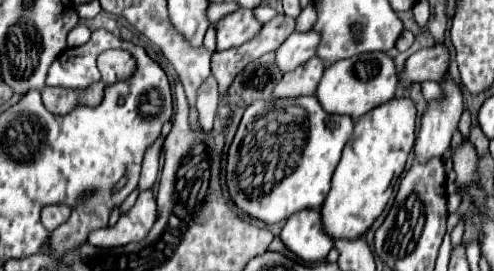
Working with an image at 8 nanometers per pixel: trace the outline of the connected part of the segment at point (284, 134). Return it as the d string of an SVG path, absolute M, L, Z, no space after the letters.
M315 96L253 102L245 110L227 154L227 188L233 202L237 208L265 224L277 224L305 208L321 208L341 150L351 138L353 128L355 120L347 118L347 114L343 118L339 118L339 114L327 114Z

